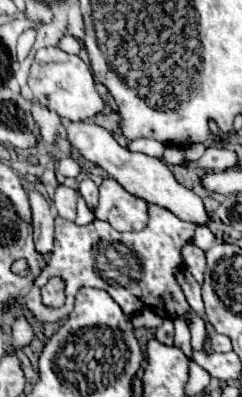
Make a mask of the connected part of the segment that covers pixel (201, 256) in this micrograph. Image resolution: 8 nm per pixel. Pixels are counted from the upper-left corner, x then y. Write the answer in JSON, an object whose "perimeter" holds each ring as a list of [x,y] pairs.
{"perimeter":[[[187,243],[183,247],[183,263],[187,267],[187,271],[199,281],[199,285],[203,283],[203,277],[205,277],[205,253],[195,247],[193,243]]]}

